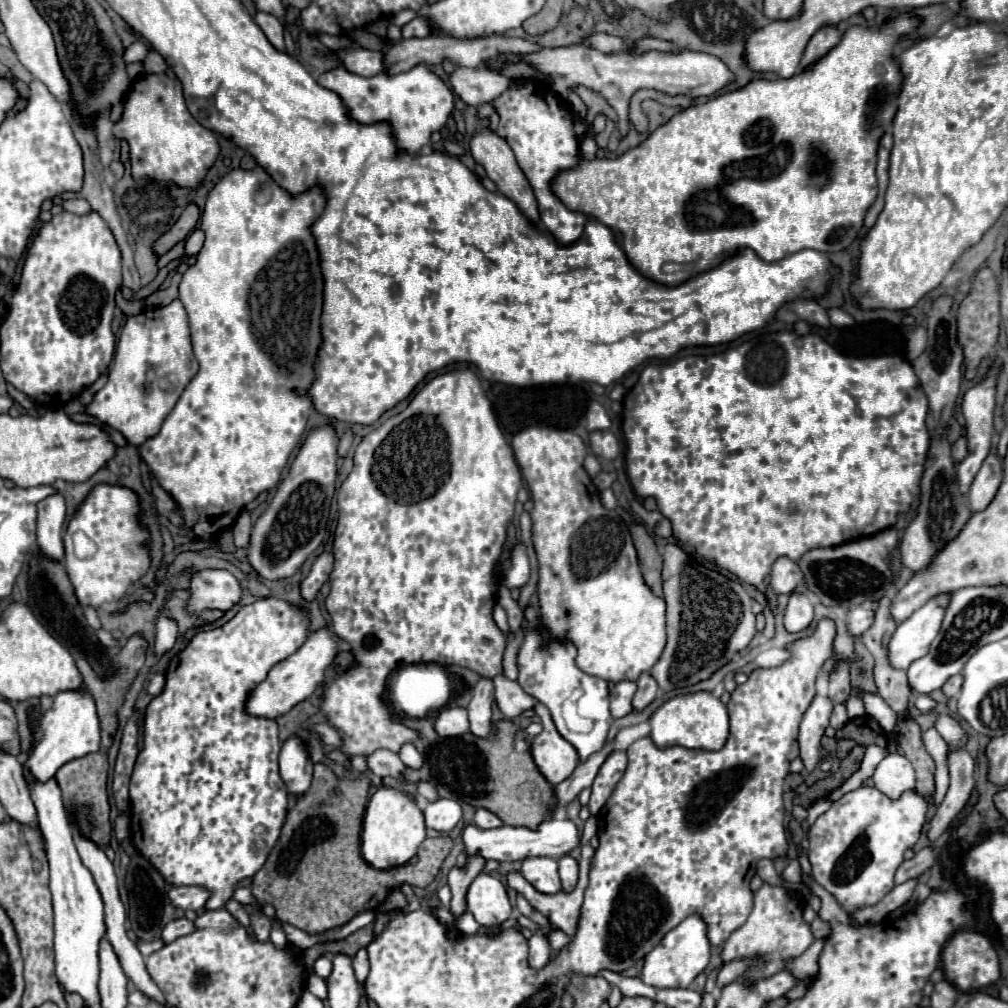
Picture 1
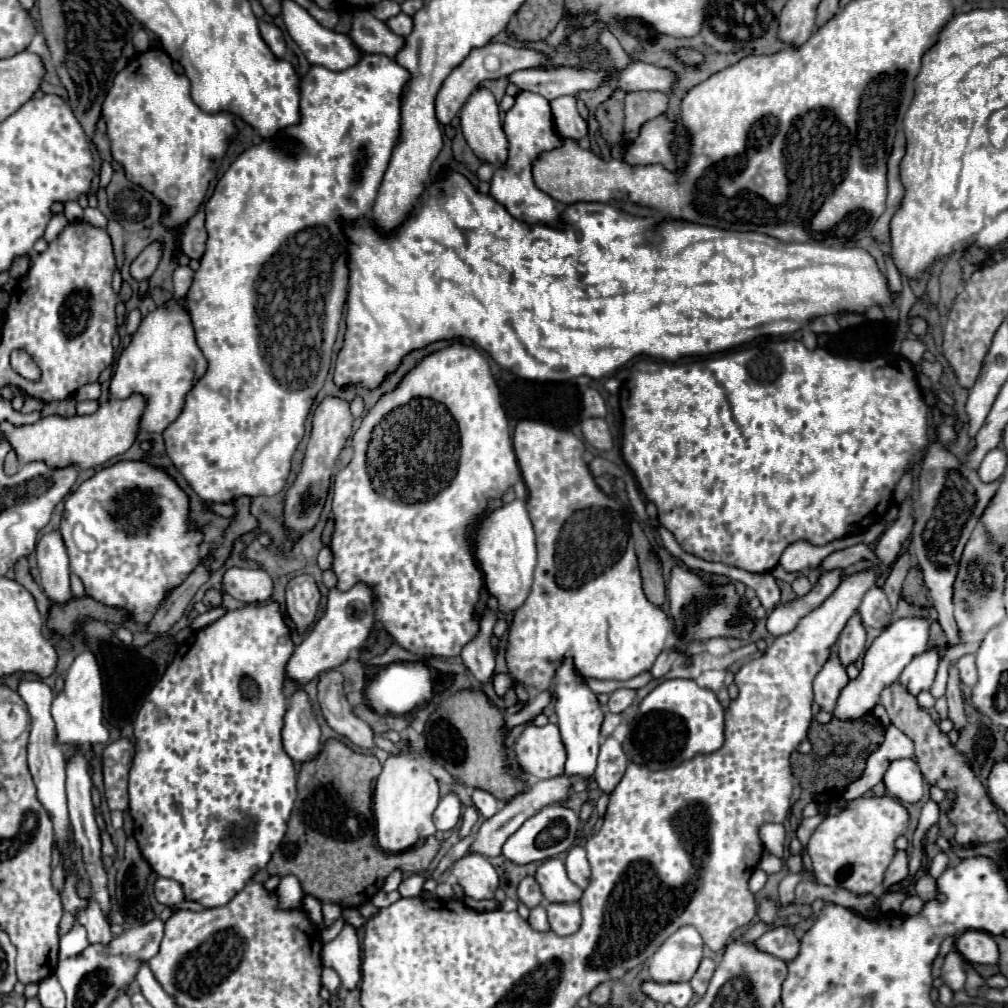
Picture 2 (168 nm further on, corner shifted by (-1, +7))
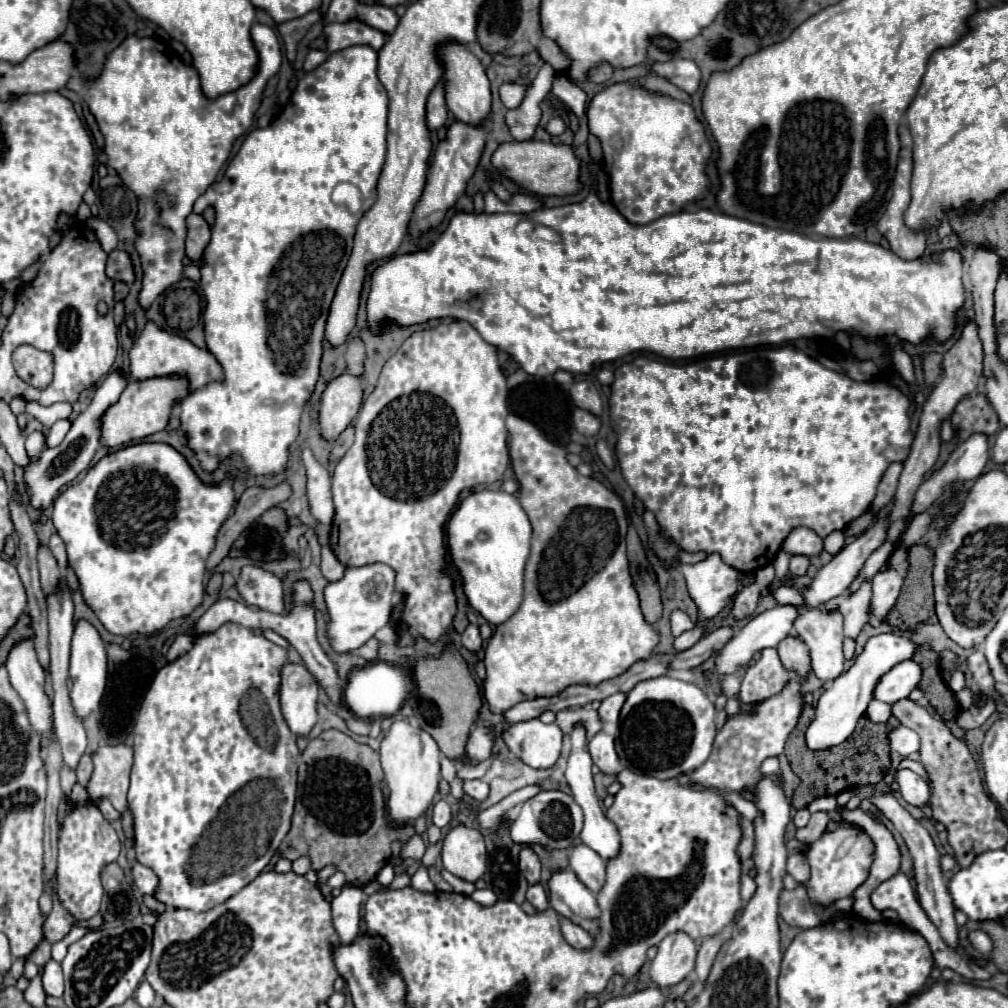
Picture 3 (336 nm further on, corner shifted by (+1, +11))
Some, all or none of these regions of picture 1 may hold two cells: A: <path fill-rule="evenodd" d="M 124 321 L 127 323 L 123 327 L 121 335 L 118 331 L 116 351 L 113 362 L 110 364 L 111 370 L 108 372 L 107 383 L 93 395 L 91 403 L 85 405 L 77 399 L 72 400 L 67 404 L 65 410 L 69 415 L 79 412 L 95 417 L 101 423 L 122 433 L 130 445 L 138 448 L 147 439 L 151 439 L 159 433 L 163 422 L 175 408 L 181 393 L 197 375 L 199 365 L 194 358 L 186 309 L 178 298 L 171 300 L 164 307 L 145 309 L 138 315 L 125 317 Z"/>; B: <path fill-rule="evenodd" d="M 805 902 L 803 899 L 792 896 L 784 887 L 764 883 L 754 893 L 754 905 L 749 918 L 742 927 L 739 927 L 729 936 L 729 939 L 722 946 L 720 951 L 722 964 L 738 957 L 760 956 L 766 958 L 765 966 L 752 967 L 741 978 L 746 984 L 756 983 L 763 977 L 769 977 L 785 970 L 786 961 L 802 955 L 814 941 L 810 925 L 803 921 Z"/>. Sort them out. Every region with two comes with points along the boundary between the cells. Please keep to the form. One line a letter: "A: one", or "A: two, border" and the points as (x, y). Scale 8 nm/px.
A: one
B: one

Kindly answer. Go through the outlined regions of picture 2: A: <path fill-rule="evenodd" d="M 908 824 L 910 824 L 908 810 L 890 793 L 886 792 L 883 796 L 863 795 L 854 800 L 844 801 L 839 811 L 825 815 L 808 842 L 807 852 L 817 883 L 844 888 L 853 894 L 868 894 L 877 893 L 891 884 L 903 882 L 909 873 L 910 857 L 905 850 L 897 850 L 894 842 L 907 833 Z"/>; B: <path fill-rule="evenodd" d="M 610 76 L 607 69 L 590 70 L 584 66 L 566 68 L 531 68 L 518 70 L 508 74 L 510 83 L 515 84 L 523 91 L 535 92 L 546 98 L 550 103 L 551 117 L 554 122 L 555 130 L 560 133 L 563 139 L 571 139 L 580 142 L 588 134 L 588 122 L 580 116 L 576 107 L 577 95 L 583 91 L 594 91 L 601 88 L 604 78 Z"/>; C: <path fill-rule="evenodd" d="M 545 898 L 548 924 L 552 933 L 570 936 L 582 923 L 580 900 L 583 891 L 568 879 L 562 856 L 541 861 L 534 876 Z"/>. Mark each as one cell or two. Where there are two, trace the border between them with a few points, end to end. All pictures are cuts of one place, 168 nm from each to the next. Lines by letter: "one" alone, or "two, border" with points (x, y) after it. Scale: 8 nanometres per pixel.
A: two, border (897, 850), (883, 873), (883, 881), (881, 883), (883, 886)
B: two, border (576, 97), (565, 94), (549, 101)
C: two, border (578, 901), (561, 902), (545, 902)

